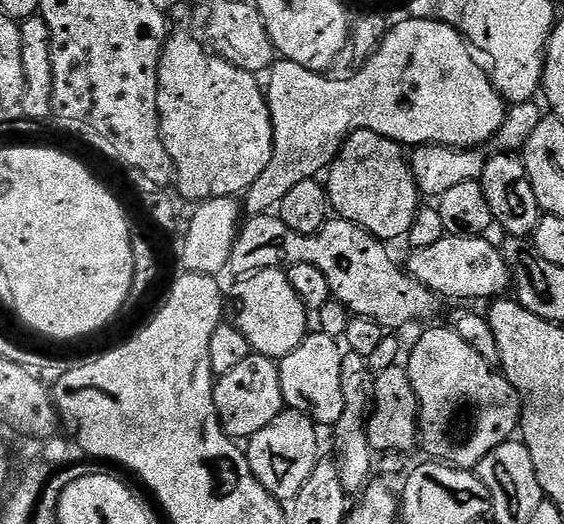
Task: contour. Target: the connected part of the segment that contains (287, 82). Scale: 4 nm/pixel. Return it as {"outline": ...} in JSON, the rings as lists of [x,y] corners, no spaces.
{"outline":[[[406,17],[404,21],[384,35],[380,45],[361,62],[362,66],[350,78],[329,78],[333,76],[308,70],[303,64],[274,61],[267,74],[267,101],[273,125],[271,164],[267,164],[263,176],[259,176],[243,195],[246,215],[270,213],[280,207],[283,196],[287,196],[295,184],[324,175],[333,165],[346,138],[357,130],[379,132],[379,136],[387,136],[405,148],[452,146],[455,150],[468,150],[484,147],[484,142],[492,143],[496,139],[499,128],[505,123],[507,103],[493,86],[486,67],[481,67],[473,59],[474,51],[460,30],[456,25],[436,18]]]}

